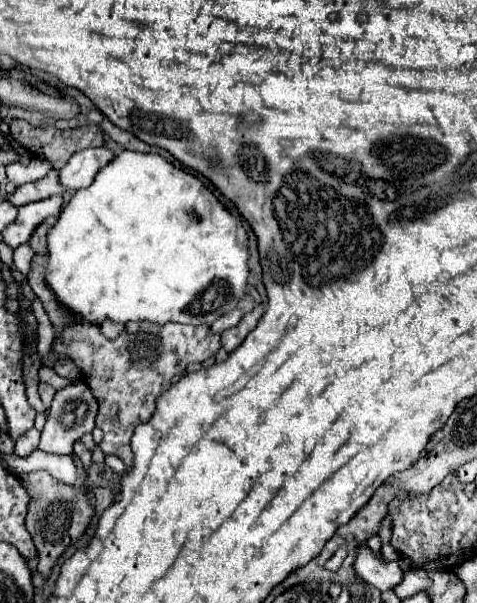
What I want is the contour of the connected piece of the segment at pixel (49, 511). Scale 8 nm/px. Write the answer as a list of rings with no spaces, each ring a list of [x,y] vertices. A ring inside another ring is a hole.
[[[38,470],[20,476],[28,496],[28,516],[26,516],[26,528],[34,540],[34,546],[38,550],[38,572],[42,576],[48,576],[52,570],[52,564],[58,560],[58,556],[74,544],[86,530],[90,518],[92,518],[92,492],[76,492],[74,486],[68,486],[64,482],[58,482],[48,472]]]

